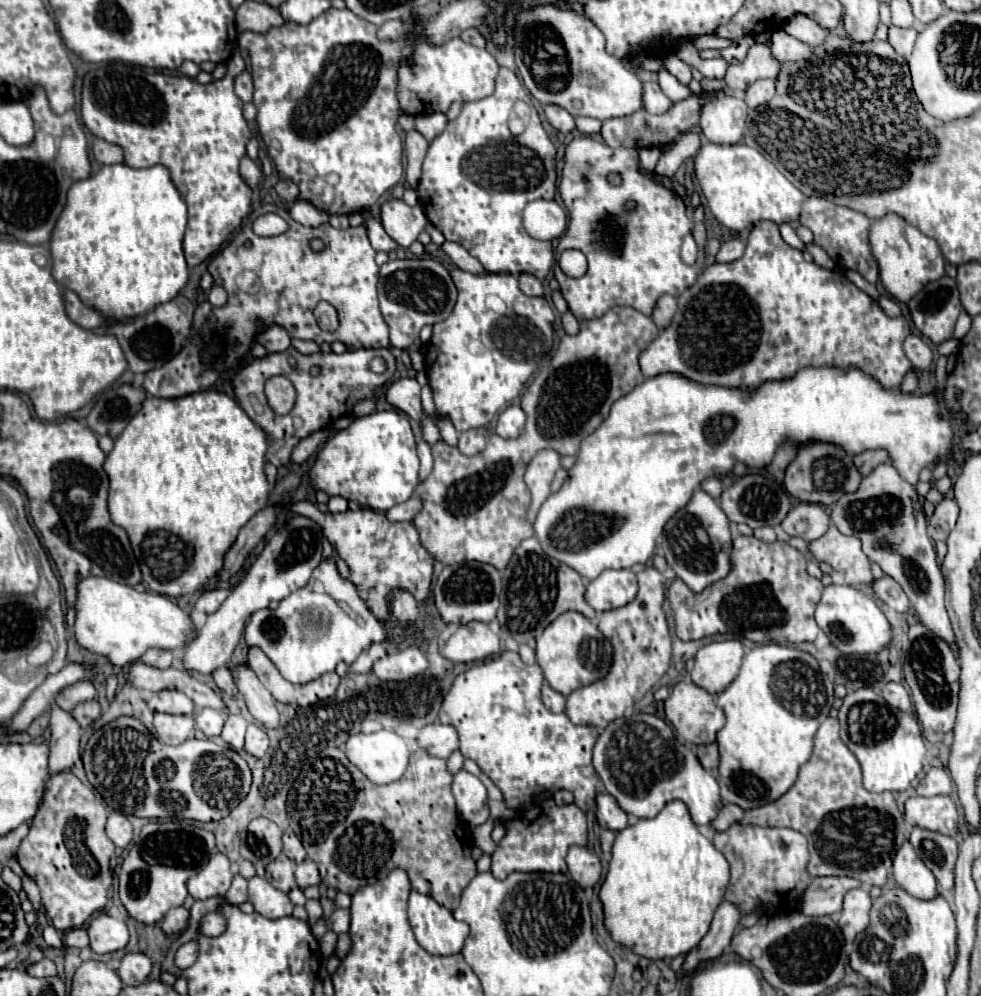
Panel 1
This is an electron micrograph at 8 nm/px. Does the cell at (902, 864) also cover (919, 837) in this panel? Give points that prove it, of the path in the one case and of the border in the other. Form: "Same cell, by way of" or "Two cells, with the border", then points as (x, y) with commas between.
Two cells, with the border (908, 840), (911, 842), (917, 857), (925, 863), (937, 878), (938, 888), (942, 892)

